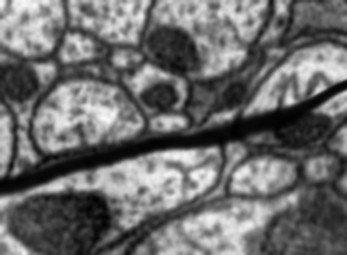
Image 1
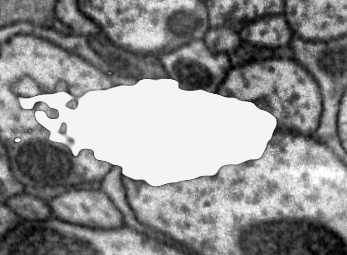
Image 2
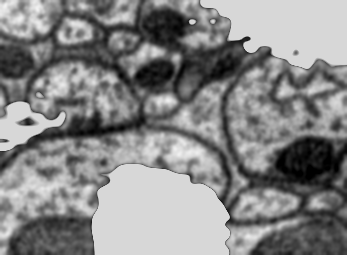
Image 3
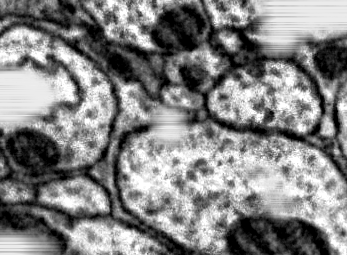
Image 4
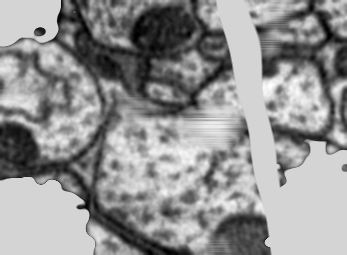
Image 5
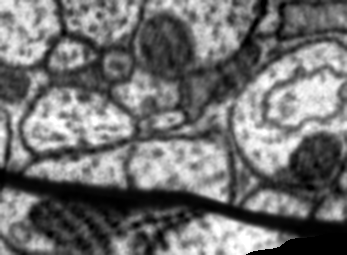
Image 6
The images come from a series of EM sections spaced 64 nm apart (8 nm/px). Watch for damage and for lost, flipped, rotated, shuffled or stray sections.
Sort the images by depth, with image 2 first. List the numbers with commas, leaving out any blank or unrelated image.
2, 3, 1, 4, 6, 5

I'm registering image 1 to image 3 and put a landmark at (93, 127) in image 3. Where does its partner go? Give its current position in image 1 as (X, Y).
(98, 145)

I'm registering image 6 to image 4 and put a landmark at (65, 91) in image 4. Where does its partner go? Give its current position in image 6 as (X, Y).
(280, 103)

